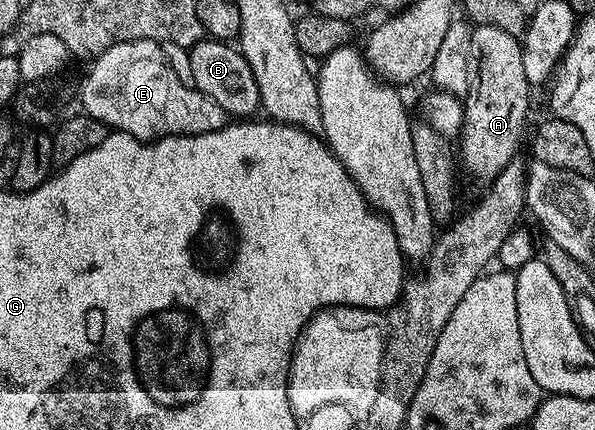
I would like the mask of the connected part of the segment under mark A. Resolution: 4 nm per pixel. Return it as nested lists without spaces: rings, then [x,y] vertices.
[[[476,26],[470,36],[470,89],[464,105],[464,128],[458,139],[458,158],[463,169],[465,166],[484,184],[491,183],[519,155],[516,153],[524,138],[524,125],[528,122],[528,91],[530,85],[523,64],[521,39],[510,32],[502,32],[502,28]]]

